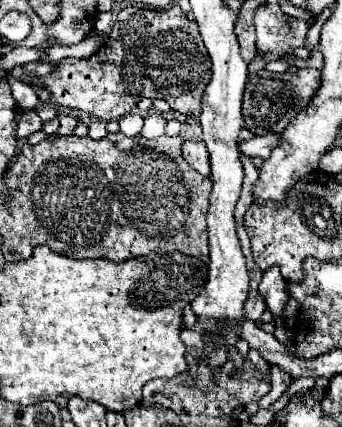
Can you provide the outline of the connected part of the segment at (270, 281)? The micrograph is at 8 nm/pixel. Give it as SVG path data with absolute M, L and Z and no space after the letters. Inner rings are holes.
M270 267L264 271L264 277L260 281L260 295L264 297L270 313L274 315L282 315L284 305L288 301L288 293L286 293L286 281L280 275L278 267Z

